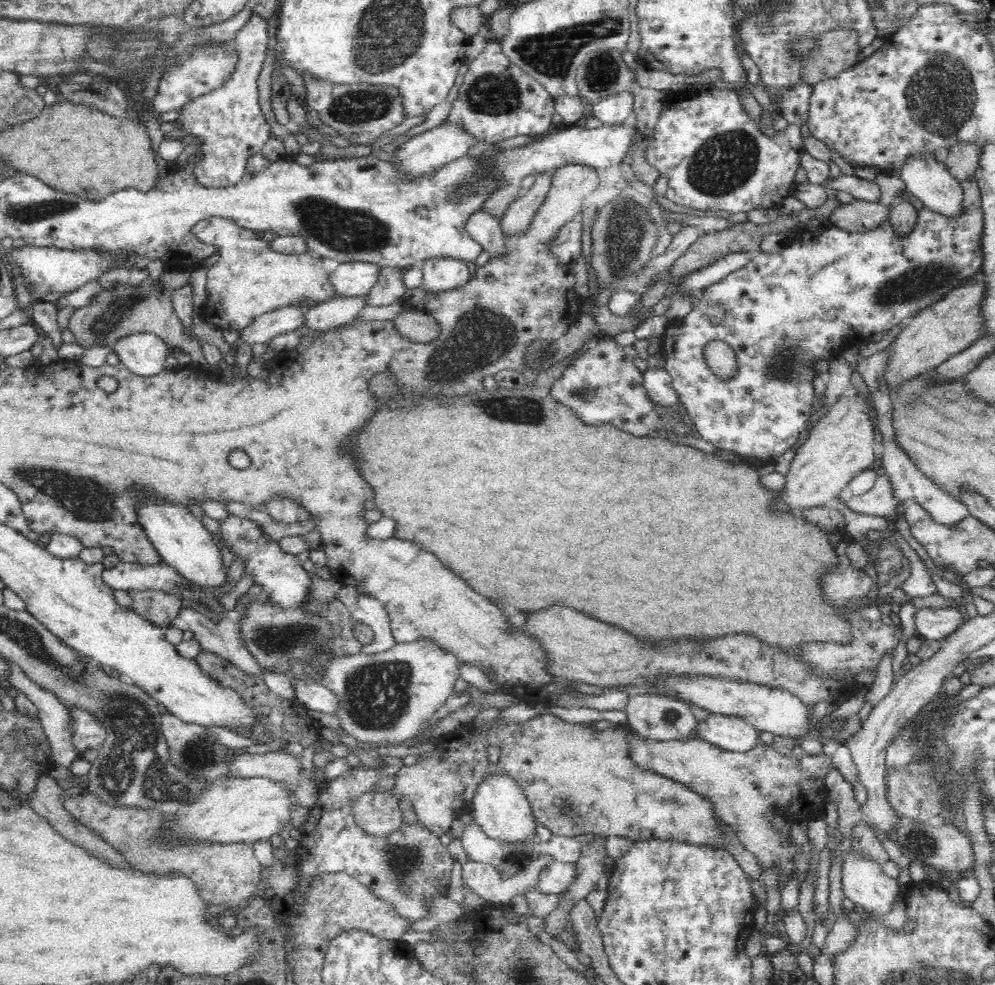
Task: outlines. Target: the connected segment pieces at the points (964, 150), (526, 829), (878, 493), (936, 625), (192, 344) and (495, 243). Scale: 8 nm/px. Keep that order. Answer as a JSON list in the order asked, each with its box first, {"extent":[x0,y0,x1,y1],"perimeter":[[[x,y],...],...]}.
[{"extent":[944,144,979,184],"perimeter":[[[956,144],[950,148],[944,161],[948,172],[961,184],[975,176],[979,161],[977,144]]]},{"extent":[471,772,536,852],"perimeter":[[[490,772],[482,776],[480,783],[482,784],[476,786],[476,791],[471,798],[471,815],[488,837],[506,842],[516,841],[519,845],[518,852],[522,852],[523,845],[536,838],[534,812],[522,786],[506,772]]]},{"extent":[843,472,904,520],"perimeter":[[[880,472],[874,488],[864,494],[844,493],[843,506],[856,514],[878,515],[895,514],[895,520],[904,514],[904,504],[897,504],[893,498],[892,485]]]},{"extent":[913,607,962,640],"perimeter":[[[916,607],[913,616],[917,632],[928,640],[946,639],[962,622],[961,614],[954,608]]]},{"extent":[68,267,207,368],"perimeter":[[[165,267],[158,280],[148,278],[138,286],[128,283],[114,283],[112,288],[104,288],[90,298],[82,308],[74,309],[69,318],[68,330],[76,337],[77,344],[86,349],[96,346],[112,347],[118,340],[138,332],[152,332],[162,338],[175,351],[187,352],[194,364],[205,368],[207,360],[200,350],[196,338],[186,337],[174,312],[174,296],[189,284],[191,271],[182,272]]]},{"extent":[465,210,508,259],"perimeter":[[[480,210],[468,217],[465,227],[468,234],[483,246],[491,259],[500,259],[500,256],[508,254],[506,236],[499,225],[499,218],[490,216]]]}]

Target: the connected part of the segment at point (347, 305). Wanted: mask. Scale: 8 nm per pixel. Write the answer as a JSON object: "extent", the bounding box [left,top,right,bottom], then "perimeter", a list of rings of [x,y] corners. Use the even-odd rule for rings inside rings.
{"extent":[302,297,366,333],"perimeter":[[[342,297],[311,307],[304,314],[302,327],[312,333],[330,332],[354,321],[356,314],[366,308],[364,297]]]}

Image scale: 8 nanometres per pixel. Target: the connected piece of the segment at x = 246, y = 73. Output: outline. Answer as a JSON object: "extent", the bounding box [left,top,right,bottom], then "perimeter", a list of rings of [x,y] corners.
{"extent":[174,14,270,188],"perimeter":[[[258,14],[242,28],[233,44],[238,50],[235,69],[225,81],[205,95],[193,98],[179,108],[174,121],[176,130],[186,132],[183,138],[198,144],[195,154],[190,155],[193,162],[192,174],[204,188],[230,188],[242,182],[248,160],[265,147],[270,138],[270,126],[264,118],[258,100],[258,74],[266,57],[268,44],[268,25]]]}

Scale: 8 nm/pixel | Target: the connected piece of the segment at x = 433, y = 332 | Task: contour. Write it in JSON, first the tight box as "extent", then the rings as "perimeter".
{"extent":[394,310,442,345],"perimeter":[[[423,310],[406,311],[394,318],[399,332],[411,342],[420,345],[430,345],[439,340],[442,328],[434,316],[426,314]]]}

